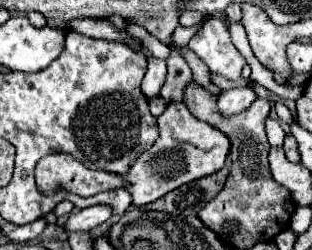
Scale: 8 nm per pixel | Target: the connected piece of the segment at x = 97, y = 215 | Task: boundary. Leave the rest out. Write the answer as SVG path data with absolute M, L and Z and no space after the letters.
M91 206L91 208L85 208L85 210L79 210L79 212L73 212L69 216L69 220L65 222L63 226L63 232L69 234L69 232L87 232L99 224L103 224L105 220L111 218L111 210L109 208L103 208L103 206Z

